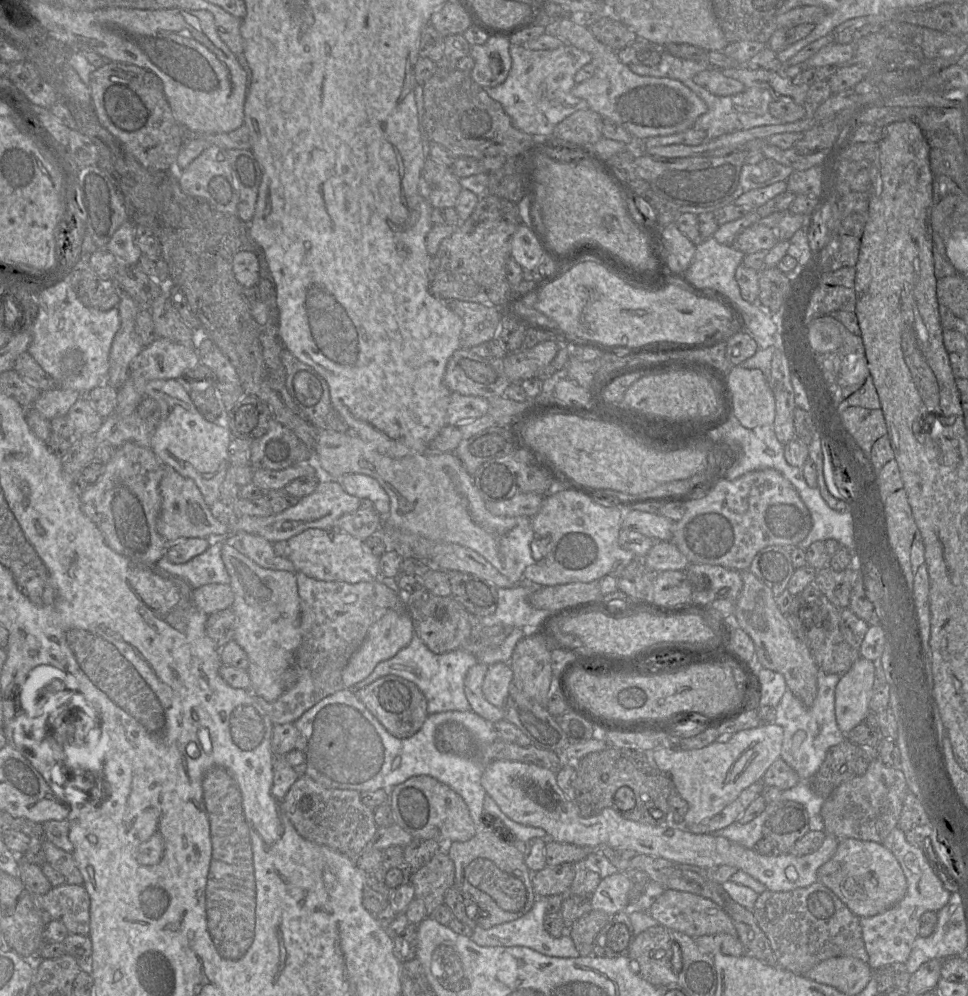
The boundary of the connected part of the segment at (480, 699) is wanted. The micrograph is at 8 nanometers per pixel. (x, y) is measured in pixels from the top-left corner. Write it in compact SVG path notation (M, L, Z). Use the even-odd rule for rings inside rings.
M477 663L465 678L464 691L471 710L482 718L495 723L505 718L505 709L489 703L483 695L482 684L489 665Z

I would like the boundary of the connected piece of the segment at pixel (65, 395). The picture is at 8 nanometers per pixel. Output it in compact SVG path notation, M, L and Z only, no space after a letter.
M60 388L42 391L33 404L26 409L34 409L51 421L54 418L66 416L81 396L82 394L76 391Z

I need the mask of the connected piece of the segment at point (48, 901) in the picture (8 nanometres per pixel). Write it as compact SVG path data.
M65 883L52 887L47 893L35 897L39 909L46 910L52 919L61 922L69 933L89 936L90 897L83 885Z

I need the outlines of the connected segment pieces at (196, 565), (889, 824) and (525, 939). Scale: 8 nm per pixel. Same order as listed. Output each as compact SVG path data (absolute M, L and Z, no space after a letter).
M232 535L225 538L212 539L208 549L200 555L183 564L171 563L166 554L156 563L159 568L186 581L193 589L198 589L207 584L230 584L230 576L222 559L222 547L226 540L233 539Z
M877 756L865 774L843 782L824 799L820 809L824 831L833 834L839 841L854 838L882 843L897 827L907 791L901 769L884 764Z
M536 896L536 901L528 913L517 920L496 925L489 929L475 927L471 939L479 946L510 947L523 946L551 957L575 958L580 956L572 938L568 934L552 937L544 928L547 897Z

